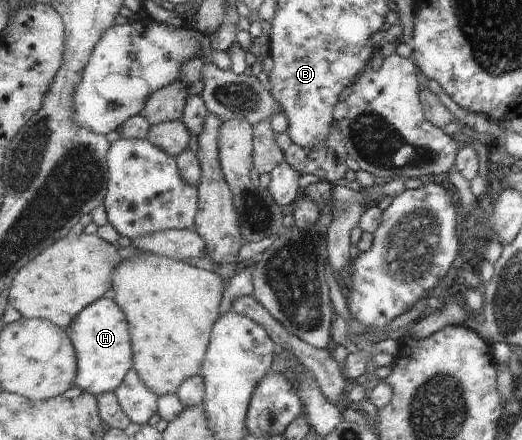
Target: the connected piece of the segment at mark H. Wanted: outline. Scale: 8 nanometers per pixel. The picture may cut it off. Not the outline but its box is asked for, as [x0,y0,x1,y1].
[66,296,135,397]

